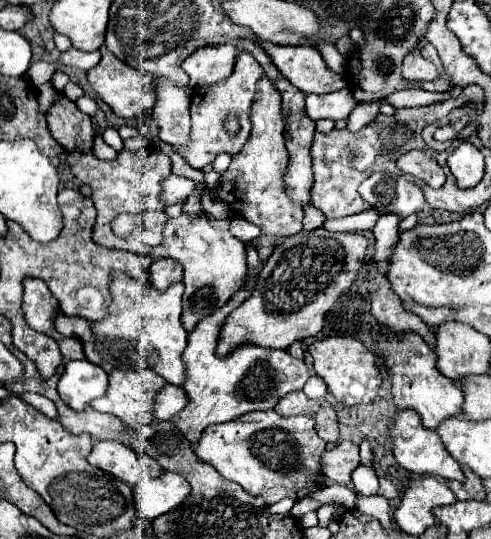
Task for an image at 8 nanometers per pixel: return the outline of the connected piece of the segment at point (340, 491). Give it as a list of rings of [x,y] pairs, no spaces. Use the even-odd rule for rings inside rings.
[[[328,485],[324,489],[314,491],[310,497],[318,499],[320,503],[342,503],[346,509],[356,507],[356,493],[352,489],[348,489],[346,485]]]

